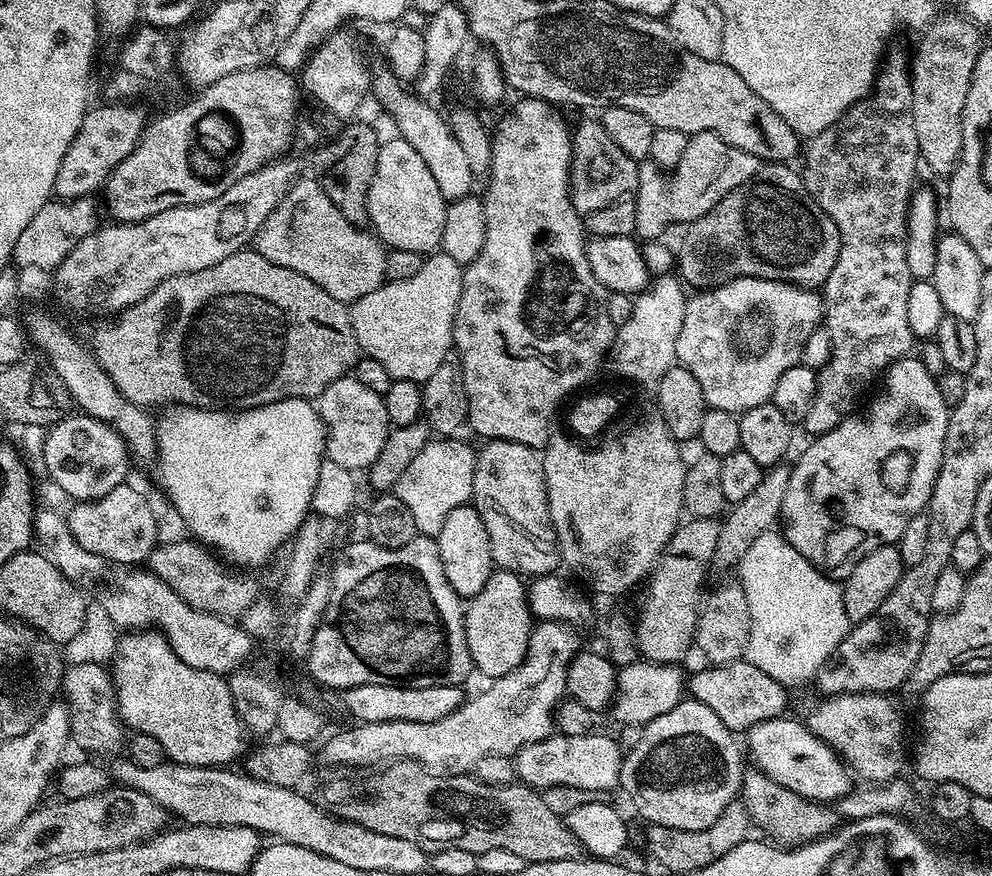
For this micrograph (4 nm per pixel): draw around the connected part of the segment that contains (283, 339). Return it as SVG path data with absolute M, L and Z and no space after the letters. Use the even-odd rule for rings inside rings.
M241 250L230 254L230 258L222 258L222 262L214 262L214 266L206 266L206 270L166 278L166 282L162 282L153 292L146 294L146 298L142 298L140 304L130 306L124 312L119 313L109 324L112 325L102 329L93 338L90 350L95 354L102 370L106 370L106 374L114 382L117 390L127 400L139 404L145 410L152 410L155 404L160 404L159 406L185 404L191 408L239 410L266 406L270 402L278 402L286 398L312 400L320 397L336 379L347 377L362 358L360 343L354 334L349 305L344 304L338 298L330 298L330 294L326 294L326 290L322 290L322 286L318 286L314 282L310 282L310 278L298 274L298 270L278 266L267 260L261 252L255 250Z

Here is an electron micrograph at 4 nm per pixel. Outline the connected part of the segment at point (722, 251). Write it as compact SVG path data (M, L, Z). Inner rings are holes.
M768 162L742 186L730 190L702 218L692 221L683 229L680 252L675 253L674 264L678 276L689 289L707 290L734 278L766 278L796 284L799 288L819 289L830 278L834 262L838 262L840 235L838 226L814 202L806 190L803 175L784 162Z

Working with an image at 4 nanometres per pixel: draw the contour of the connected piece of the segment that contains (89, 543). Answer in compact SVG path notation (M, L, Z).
M125 482L114 486L110 494L106 494L97 500L81 500L73 503L72 509L66 512L66 519L70 526L70 534L78 542L78 546L83 546L90 550L90 554L98 554L116 566L140 566L147 561L148 555L158 544L156 538L156 516L152 513L152 508L148 505L148 500L136 488L131 488L131 483Z

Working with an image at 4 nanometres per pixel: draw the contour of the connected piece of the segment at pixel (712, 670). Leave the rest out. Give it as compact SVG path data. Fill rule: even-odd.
M746 658L732 664L713 664L705 666L701 672L690 676L691 699L702 702L722 718L722 722L733 734L747 733L748 729L758 726L758 722L775 720L785 715L784 707L788 704L789 689L770 678L758 666Z

